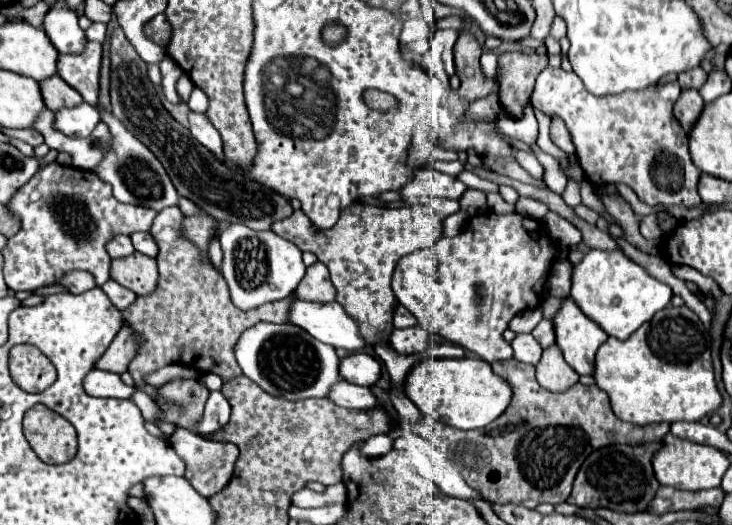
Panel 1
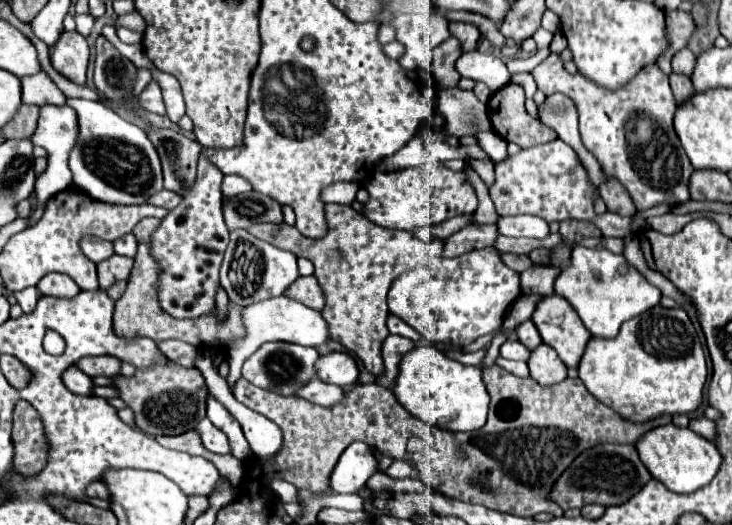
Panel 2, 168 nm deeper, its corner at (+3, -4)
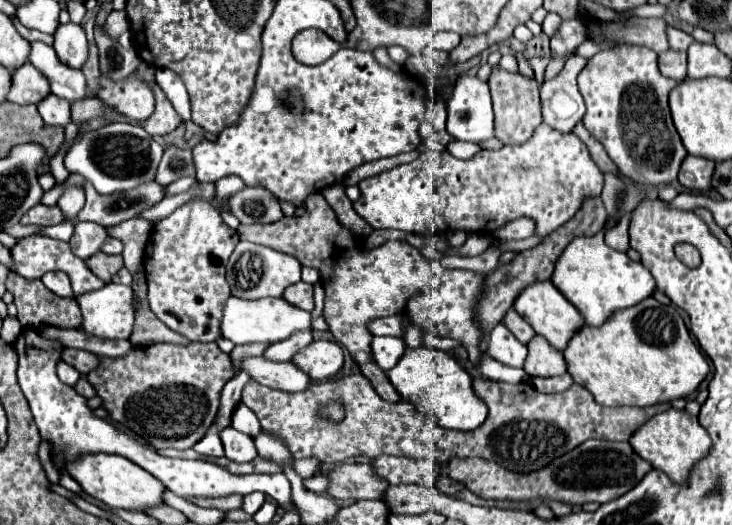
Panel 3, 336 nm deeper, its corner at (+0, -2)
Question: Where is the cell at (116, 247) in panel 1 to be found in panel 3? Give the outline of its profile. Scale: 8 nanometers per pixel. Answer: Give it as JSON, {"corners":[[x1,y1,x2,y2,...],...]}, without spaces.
{"corners":[[80,221,76,223,74,235,70,239,70,247,74,255,78,255,80,259,90,259,94,253,100,251,106,239,108,239,106,227,92,223,92,221]]}

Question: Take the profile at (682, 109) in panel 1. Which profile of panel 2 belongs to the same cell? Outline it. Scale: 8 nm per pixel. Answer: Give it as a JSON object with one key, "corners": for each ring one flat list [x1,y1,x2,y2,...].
{"corners":[[671,73,669,75,669,83,671,83,671,89,673,89,673,95,675,95,677,103,689,99,695,93,695,89,691,85,691,79,681,75,681,73]]}

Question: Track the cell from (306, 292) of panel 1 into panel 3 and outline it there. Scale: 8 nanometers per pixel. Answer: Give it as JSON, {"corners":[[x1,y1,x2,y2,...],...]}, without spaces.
{"corners":[[298,281,294,285,290,285,284,295,284,299,288,299,292,305,304,309,304,311,312,311,314,309,314,285]]}

